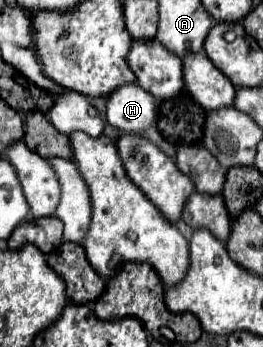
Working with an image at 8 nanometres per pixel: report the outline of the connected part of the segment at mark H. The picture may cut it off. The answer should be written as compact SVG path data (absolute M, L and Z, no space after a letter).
M137 81L107 97L107 121L123 133L143 133L155 123L155 97L145 93Z

